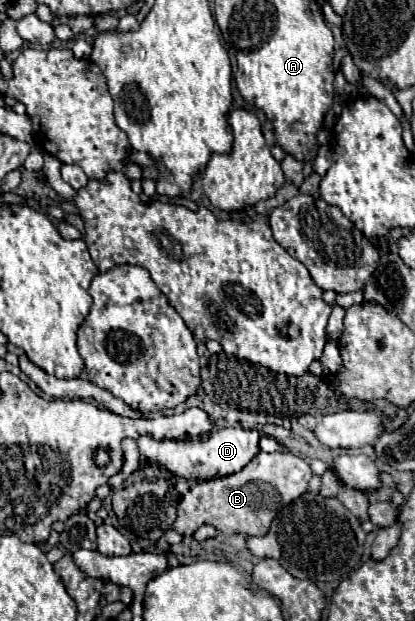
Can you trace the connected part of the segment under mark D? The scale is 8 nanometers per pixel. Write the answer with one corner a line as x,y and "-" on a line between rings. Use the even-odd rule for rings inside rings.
221,428
221,430
213,432
211,438
201,440
201,442
173,442
173,440
155,442
149,436
141,436
137,440
137,446
141,452
141,462
145,462
145,460
157,462
175,476
197,476
201,480
239,472
259,452
257,444
259,444
259,432
243,430
243,428

